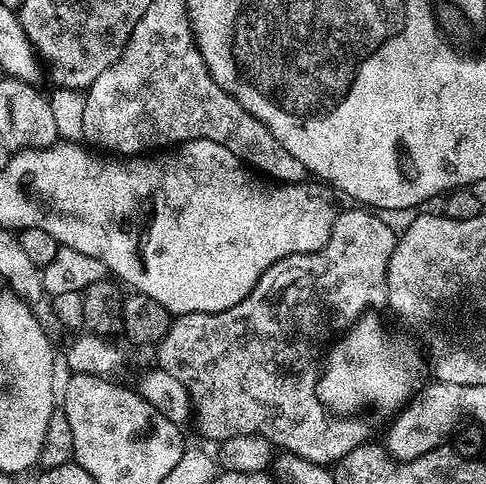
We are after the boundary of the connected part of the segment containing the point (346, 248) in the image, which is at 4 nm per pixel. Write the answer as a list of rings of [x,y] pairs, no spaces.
[[[366,208],[354,209],[358,210],[343,209],[339,213],[336,224],[332,228],[332,236],[328,236],[328,244],[324,248],[311,254],[293,254],[276,264],[272,264],[272,268],[268,268],[268,272],[264,272],[264,276],[260,276],[256,288],[252,288],[252,292],[248,292],[248,296],[244,296],[244,300],[240,300],[240,304],[236,304],[224,312],[179,314],[171,321],[168,336],[164,336],[164,340],[159,342],[156,347],[157,365],[164,372],[176,376],[176,380],[180,380],[180,384],[184,384],[184,388],[190,393],[196,422],[198,418],[198,430],[204,437],[211,438],[214,444],[226,442],[232,436],[259,434],[261,438],[267,438],[271,446],[279,451],[295,454],[317,466],[330,468],[344,456],[348,456],[348,452],[352,452],[352,448],[363,446],[371,437],[370,426],[362,419],[362,416],[339,416],[327,410],[326,405],[318,398],[318,380],[324,370],[324,355],[331,343],[339,337],[338,330],[342,330],[341,332],[349,331],[350,327],[362,318],[361,314],[369,306],[380,306],[380,308],[386,306],[386,273],[388,272],[388,260],[392,260],[396,230],[393,230],[382,219],[385,217]]]

